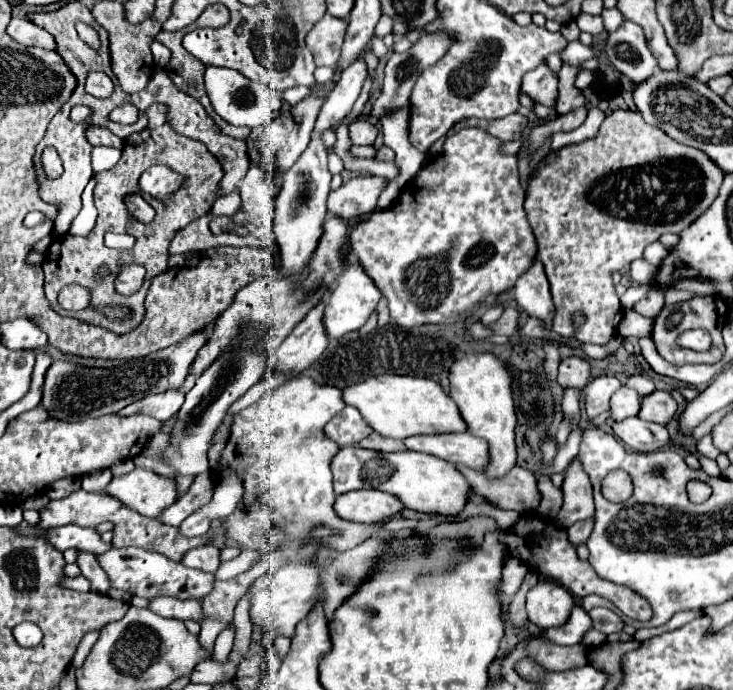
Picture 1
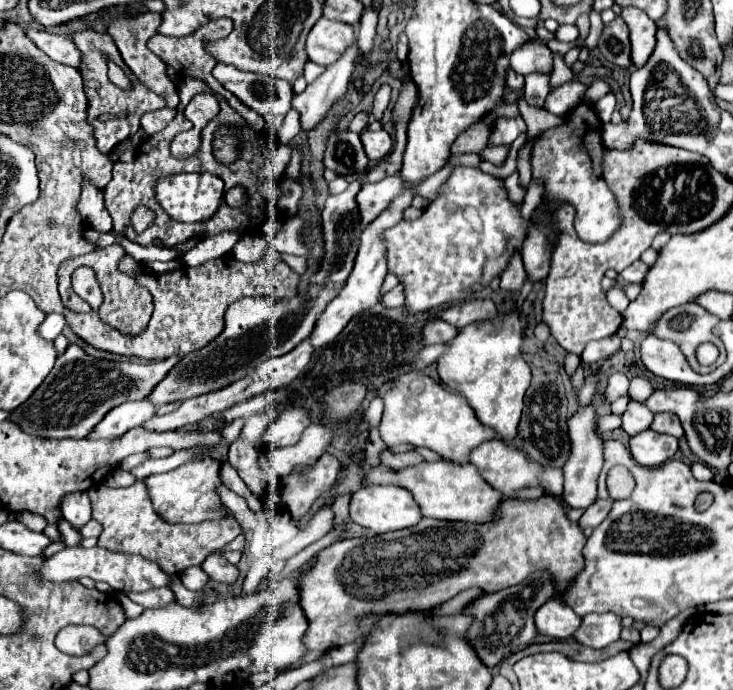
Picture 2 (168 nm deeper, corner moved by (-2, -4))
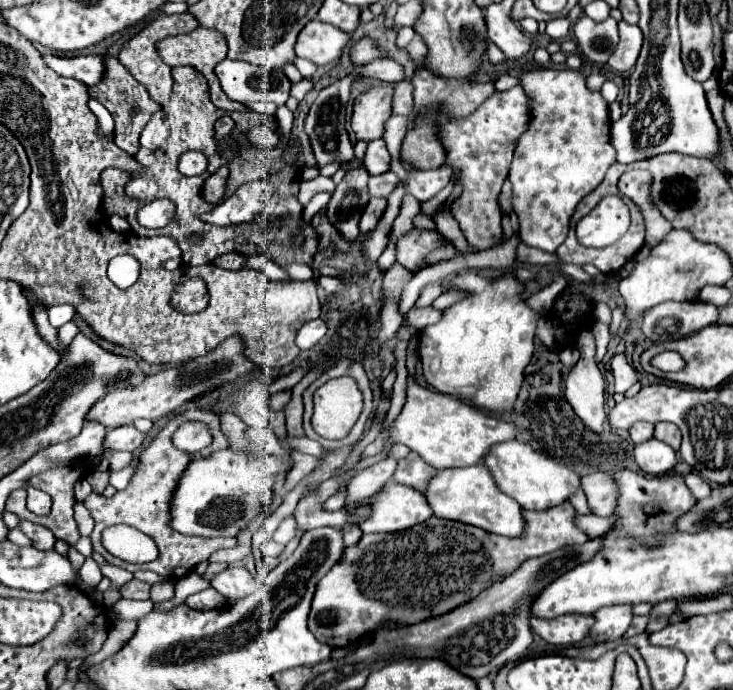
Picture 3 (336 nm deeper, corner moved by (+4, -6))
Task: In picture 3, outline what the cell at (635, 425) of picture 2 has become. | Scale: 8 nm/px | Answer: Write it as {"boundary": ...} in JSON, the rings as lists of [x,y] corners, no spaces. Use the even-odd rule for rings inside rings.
{"boundary":[[[635,423],[631,429],[629,429],[629,433],[631,433],[631,439],[633,439],[633,443],[635,445],[639,445],[639,443],[643,443],[645,439],[651,439],[653,437],[653,423]]]}

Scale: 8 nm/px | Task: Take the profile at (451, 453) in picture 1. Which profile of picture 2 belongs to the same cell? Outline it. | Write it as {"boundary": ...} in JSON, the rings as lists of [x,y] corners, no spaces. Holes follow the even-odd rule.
{"boundary":[[[491,439],[491,441],[477,445],[469,455],[469,463],[473,463],[479,469],[481,477],[503,495],[509,495],[511,491],[517,491],[529,485],[543,485],[547,495],[562,495],[563,493],[563,471],[561,469],[541,467],[537,463],[531,463],[527,457],[523,457],[519,449],[503,443],[501,439]]]}

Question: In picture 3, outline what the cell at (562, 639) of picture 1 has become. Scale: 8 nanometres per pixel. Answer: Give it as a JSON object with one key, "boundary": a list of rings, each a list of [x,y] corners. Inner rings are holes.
{"boundary":[[[621,603],[621,605],[603,607],[601,611],[595,613],[595,617],[597,617],[597,623],[593,625],[591,637],[593,637],[597,643],[615,641],[615,639],[621,639],[623,633],[627,631],[627,627],[631,625],[633,605]]]}

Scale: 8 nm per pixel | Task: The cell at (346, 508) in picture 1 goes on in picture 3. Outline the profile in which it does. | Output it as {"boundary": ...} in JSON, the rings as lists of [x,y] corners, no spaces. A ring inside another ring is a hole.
{"boundary":[[[389,481],[373,501],[373,515],[361,523],[363,533],[403,531],[433,515],[427,499],[411,487]]]}

